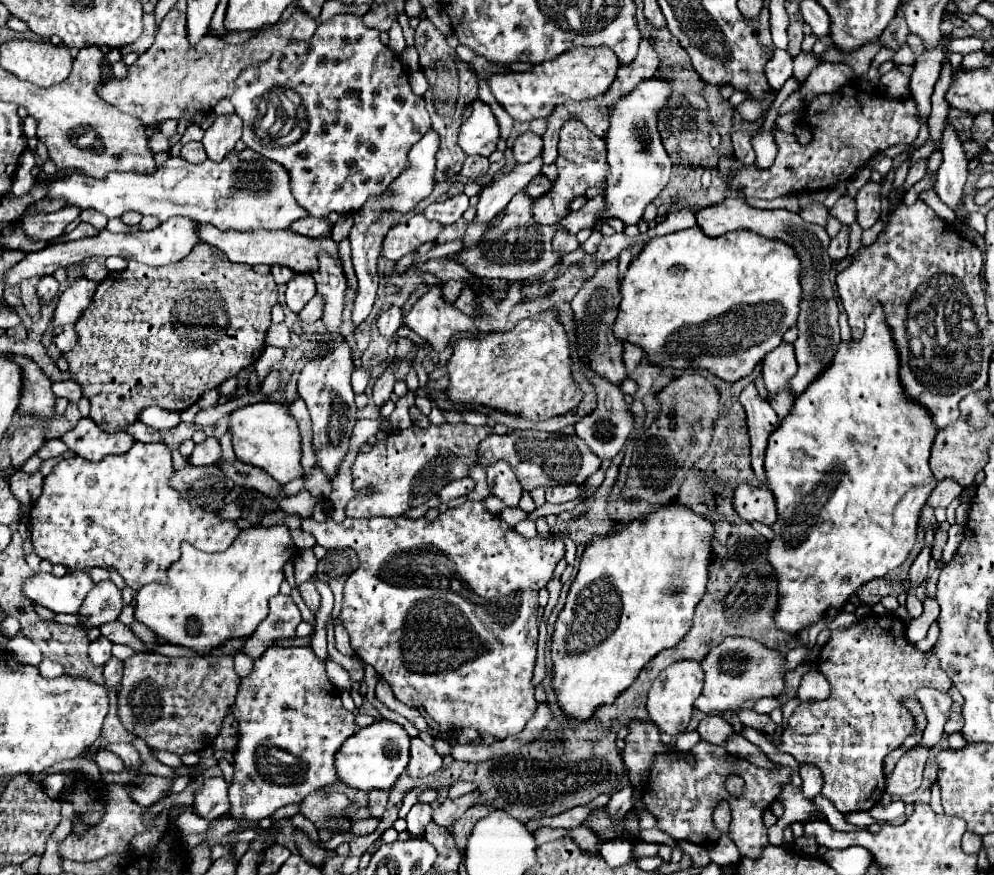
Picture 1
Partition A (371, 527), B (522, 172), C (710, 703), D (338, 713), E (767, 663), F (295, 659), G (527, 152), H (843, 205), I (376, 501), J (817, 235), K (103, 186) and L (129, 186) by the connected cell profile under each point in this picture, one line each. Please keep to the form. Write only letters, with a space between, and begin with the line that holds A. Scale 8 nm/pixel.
A
B
C E
D F
G
H
I
J
K L

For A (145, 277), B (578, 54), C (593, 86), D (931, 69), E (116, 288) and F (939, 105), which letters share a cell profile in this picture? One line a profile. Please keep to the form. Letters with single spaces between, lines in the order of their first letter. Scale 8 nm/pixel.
A E
B C
D
F

